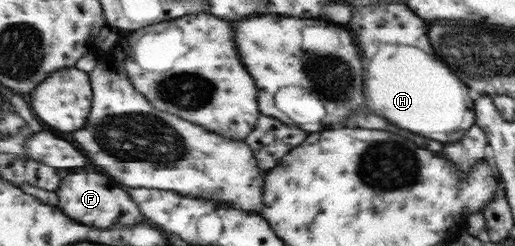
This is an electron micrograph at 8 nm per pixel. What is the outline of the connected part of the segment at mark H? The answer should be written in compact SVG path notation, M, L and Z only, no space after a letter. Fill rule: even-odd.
M382 44L365 68L365 96L369 108L397 124L425 138L448 143L463 138L475 124L475 96L465 82L461 82L451 68L421 48L400 44Z

